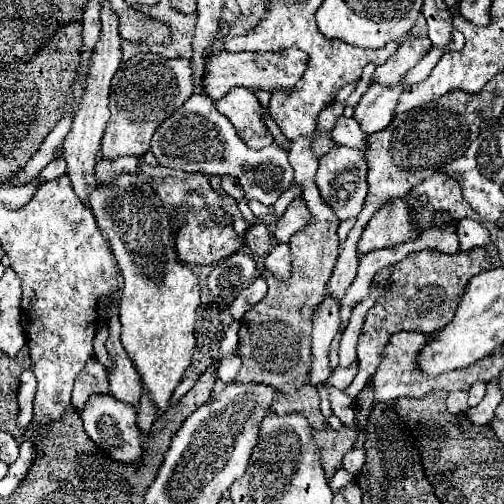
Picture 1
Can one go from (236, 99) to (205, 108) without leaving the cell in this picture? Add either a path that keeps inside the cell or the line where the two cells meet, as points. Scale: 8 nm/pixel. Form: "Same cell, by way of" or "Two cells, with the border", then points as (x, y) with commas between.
Two cells, with the border (215, 101), (216, 109), (231, 121), (239, 138), (249, 148), (258, 150), (274, 143)

